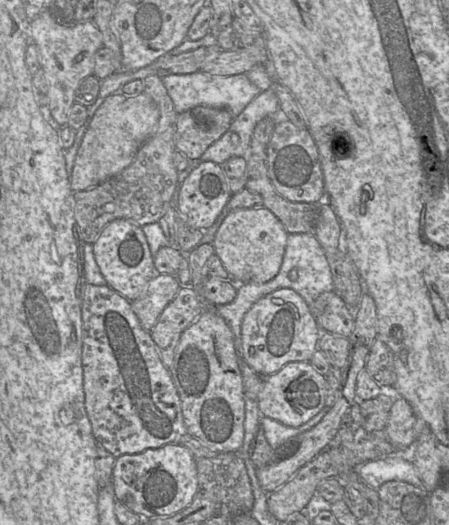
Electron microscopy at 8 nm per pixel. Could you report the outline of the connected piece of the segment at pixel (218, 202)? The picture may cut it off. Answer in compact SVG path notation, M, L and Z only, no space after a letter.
M204 161L181 186L178 217L196 229L207 229L216 222L231 195L222 166Z

